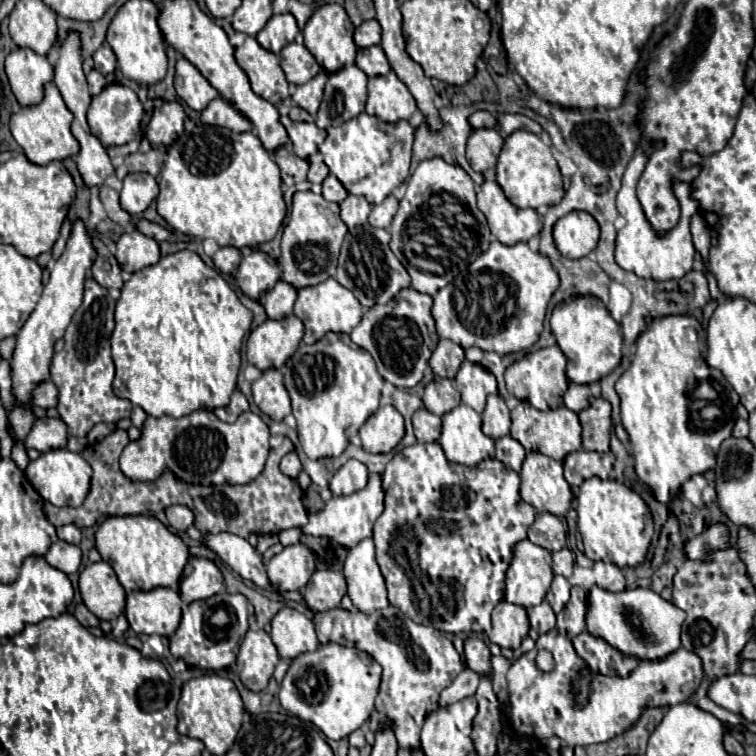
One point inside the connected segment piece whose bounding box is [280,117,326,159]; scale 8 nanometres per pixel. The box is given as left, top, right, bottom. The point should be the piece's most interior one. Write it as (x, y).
(304, 137)

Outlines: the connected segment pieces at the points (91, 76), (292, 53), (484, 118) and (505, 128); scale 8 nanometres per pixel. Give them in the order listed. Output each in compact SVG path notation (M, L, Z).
M90 71L86 77L88 77L90 95L98 95L98 93L104 89L104 85L106 85L106 79L104 79L104 75L100 75L98 71Z
M296 41L288 43L288 47L280 51L280 65L286 73L288 83L292 85L302 85L320 73L320 65L312 57L312 53Z
M476 111L476 113L472 113L472 115L468 117L468 121L470 121L470 125L472 125L474 129L496 127L496 117L494 117L492 113L488 113L488 111Z
M500 113L498 115L498 129L504 133L504 135L510 135L512 131L518 131L518 129L524 129L524 131L532 131L532 133L540 133L542 127L524 117L524 115L514 115L514 113Z

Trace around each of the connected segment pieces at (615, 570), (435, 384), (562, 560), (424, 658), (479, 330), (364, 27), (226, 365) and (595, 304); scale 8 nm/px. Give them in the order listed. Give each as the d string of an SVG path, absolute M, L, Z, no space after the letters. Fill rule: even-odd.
M594 563L594 575L596 575L596 585L600 589L624 591L624 587L626 587L624 573L614 563Z
M434 377L424 387L422 401L424 401L424 407L428 411L432 411L434 415L444 415L444 413L452 411L458 405L456 389L452 387L450 379L440 379L440 377Z
M560 549L556 553L552 553L552 571L556 575L564 575L564 577L570 577L572 575L572 569L574 569L574 555L570 549Z
M336 607L314 613L312 621L320 643L342 643L344 637L350 645L366 651L382 665L382 683L376 697L376 709L370 717L370 729L376 731L382 721L390 719L394 723L398 745L418 749L424 717L438 707L440 691L446 689L462 671L462 659L452 641L434 627L414 623L398 607L386 607L370 615L358 609L348 611L344 607Z
M492 241L488 251L470 263L468 273L468 283L448 283L434 297L432 317L438 335L464 349L480 347L498 355L532 347L544 327L548 301L560 285L550 259L532 251L528 243L502 245L500 241Z
M376 19L364 21L360 27L354 31L354 43L358 47L372 47L380 43L380 23Z
M182 249L182 251L172 253L172 255L166 255L156 265L150 265L146 269L136 271L132 275L132 279L126 281L124 287L122 287L122 295L120 295L118 303L116 303L116 327L114 327L114 333L110 337L110 343L112 343L112 359L116 363L114 393L118 397L128 399L134 405L142 407L152 417L162 417L162 415L184 417L184 415L190 415L192 411L198 411L198 409L210 409L210 411L214 411L216 407L226 407L232 391L236 389L236 377L238 377L238 369L240 369L240 347L242 347L244 335L250 331L250 325L252 325L252 311L246 309L240 303L238 295L220 277L220 273L216 269L208 267L196 253L192 253L188 249Z
M582 295L570 303L558 303L552 311L550 327L562 353L570 357L566 375L574 383L598 381L600 377L608 375L620 365L620 359L622 359L620 325L612 319L604 303L594 295Z

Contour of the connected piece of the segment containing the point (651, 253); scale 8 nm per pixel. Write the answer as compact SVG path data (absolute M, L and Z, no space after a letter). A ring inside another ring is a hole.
M636 151L632 161L628 163L628 169L622 177L622 187L620 187L618 197L616 197L616 207L618 207L618 211L624 219L624 227L618 231L618 237L616 237L616 263L626 271L636 273L638 277L650 277L650 279L656 279L656 281L682 279L694 267L696 249L694 249L692 233L690 233L690 217L698 211L700 203L696 203L696 199L692 199L692 187L688 187L686 183L674 185L674 193L676 193L680 207L682 207L680 223L670 233L666 233L664 237L656 237L656 233L650 227L650 223L646 221L642 205L636 197L636 183L640 179L642 171L644 171L646 159L648 159L646 153Z

